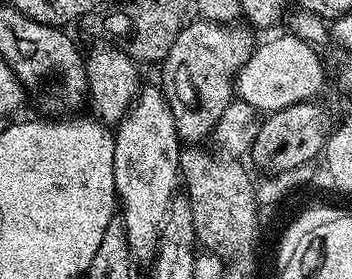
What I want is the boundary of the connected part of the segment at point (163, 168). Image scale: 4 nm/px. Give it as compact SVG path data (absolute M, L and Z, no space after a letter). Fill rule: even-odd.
M145 84L141 88L131 110L127 112L122 122L117 124L114 141L114 183L120 204L120 217L124 220L126 229L127 244L130 245L134 259L148 261L156 254L156 247L160 242L160 231L168 218L168 210L177 194L176 187L179 188L181 178L182 140L174 125L169 103L164 97L163 90L157 84Z

